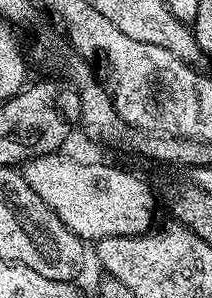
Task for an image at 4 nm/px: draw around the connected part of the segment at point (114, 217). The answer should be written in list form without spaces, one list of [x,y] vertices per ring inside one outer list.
[[[65,153],[40,155],[24,164],[25,180],[35,193],[82,241],[100,241],[119,235],[143,235],[150,230],[149,210],[153,207],[153,191],[137,175],[124,171],[121,167],[108,167],[105,163],[80,163],[77,159],[68,159]]]

